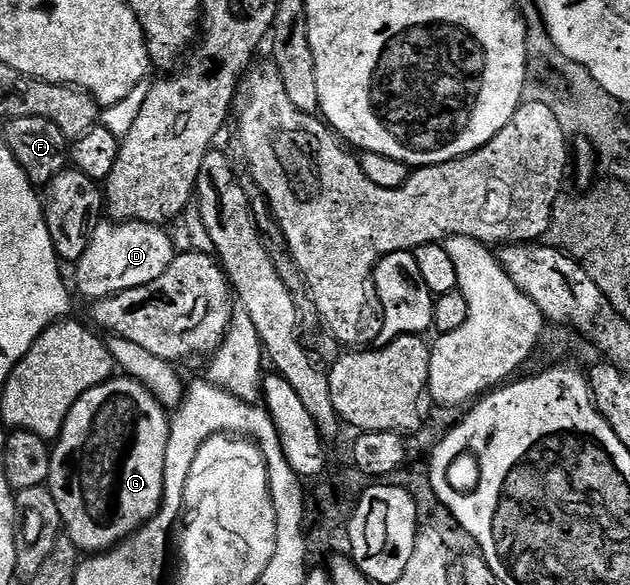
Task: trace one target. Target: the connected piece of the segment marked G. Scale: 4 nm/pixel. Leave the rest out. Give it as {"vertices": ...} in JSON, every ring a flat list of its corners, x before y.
{"vertices":[[132,376,110,378,109,381,87,391,71,408,65,426,61,430,61,437,56,439,55,445,52,447,53,459,51,460,51,472,47,485,51,496,55,496,55,504,59,504,59,516,61,517,64,537,71,539,78,551,89,556,96,556,106,550,111,550,113,547,121,545,125,539,132,538,145,523,155,517,158,510,162,509,161,497,165,494,165,465,167,465,165,453,167,452,167,444,171,440,171,434,169,434,171,418,170,415,168,418,165,414,168,414,166,407,162,406,160,400,142,382,137,381]]}

